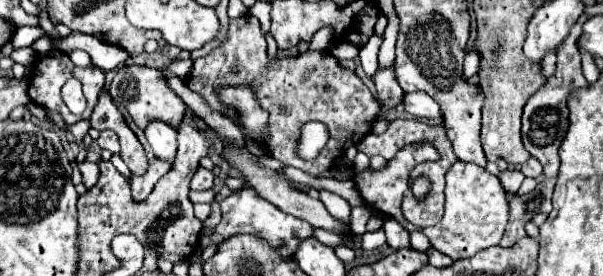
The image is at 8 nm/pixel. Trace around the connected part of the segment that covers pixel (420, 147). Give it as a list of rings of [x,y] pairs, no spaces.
[[[413,143],[413,145],[407,145],[405,149],[401,149],[401,151],[387,163],[387,167],[385,167],[383,171],[369,171],[369,169],[363,171],[363,173],[355,179],[357,189],[359,189],[361,197],[363,197],[375,211],[381,211],[381,213],[397,219],[409,233],[413,233],[413,231],[417,231],[419,227],[415,227],[413,223],[409,223],[409,221],[403,217],[403,213],[401,213],[401,201],[403,201],[403,193],[409,188],[419,200],[424,199],[427,193],[429,193],[431,185],[427,179],[418,177],[410,180],[409,183],[409,173],[413,171],[413,167],[415,167],[417,163],[421,163],[421,161],[427,161],[427,159],[429,159],[429,161],[437,161],[437,159],[439,159],[439,153],[437,153],[435,147],[431,147],[429,143]]]

